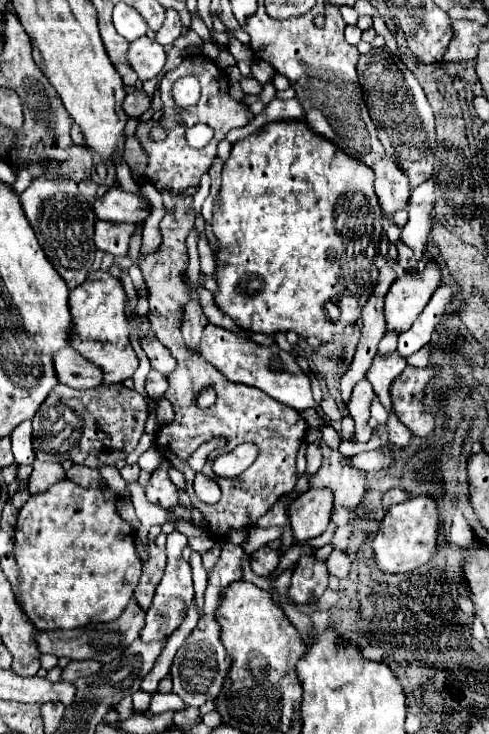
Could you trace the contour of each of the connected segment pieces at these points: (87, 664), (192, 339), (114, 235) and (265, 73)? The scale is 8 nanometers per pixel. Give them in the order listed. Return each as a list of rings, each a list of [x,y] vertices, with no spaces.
[[[69,661],[69,665],[61,673],[61,679],[69,681],[69,683],[75,683],[77,677],[93,675],[93,673],[99,671],[99,667],[101,665],[97,661]]]
[[[191,289],[191,301],[185,307],[185,315],[183,315],[183,323],[181,323],[181,335],[183,335],[185,347],[189,351],[195,351],[199,347],[199,339],[201,339],[205,325],[207,325],[207,317],[201,311],[197,293]]]
[[[97,221],[95,223],[95,235],[93,241],[97,249],[111,253],[111,255],[127,255],[129,251],[129,239],[133,235],[133,225],[131,223],[107,223],[107,221]]]
[[[255,59],[255,61],[253,61],[251,71],[253,71],[253,77],[255,77],[261,85],[271,83],[273,77],[275,77],[275,69],[273,69],[267,61],[261,61],[261,59]]]

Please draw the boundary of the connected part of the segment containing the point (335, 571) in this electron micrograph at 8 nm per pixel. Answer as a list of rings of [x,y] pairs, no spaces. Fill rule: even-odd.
[[[331,551],[331,555],[327,557],[327,571],[329,575],[333,577],[345,577],[349,573],[349,567],[351,567],[351,559],[343,553],[343,551]]]

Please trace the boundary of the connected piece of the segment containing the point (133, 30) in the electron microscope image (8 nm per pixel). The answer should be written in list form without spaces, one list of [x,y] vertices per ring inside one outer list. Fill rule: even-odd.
[[[119,1],[113,9],[113,25],[121,37],[125,37],[129,43],[143,37],[147,33],[147,25],[143,23],[143,17],[129,7],[125,1]]]

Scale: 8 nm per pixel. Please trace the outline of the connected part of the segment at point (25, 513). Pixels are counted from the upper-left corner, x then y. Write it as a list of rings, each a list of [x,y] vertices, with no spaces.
[[[61,479],[45,491],[33,493],[21,507],[15,523],[15,561],[21,579],[21,607],[39,631],[75,629],[87,623],[109,623],[119,619],[129,605],[141,577],[141,559],[135,551],[133,529],[115,509],[117,493],[109,487],[83,489],[69,479]]]

